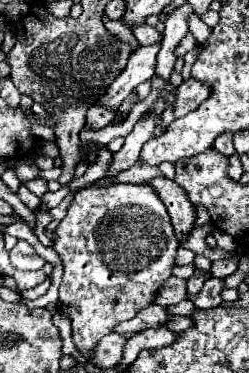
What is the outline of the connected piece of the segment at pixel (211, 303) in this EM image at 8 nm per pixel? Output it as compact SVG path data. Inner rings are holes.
M215 277L207 279L205 285L203 285L203 289L201 289L201 293L199 293L199 295L193 295L191 301L193 301L195 307L199 307L199 309L213 309L213 307L221 305L223 299L221 299L219 293L217 293L217 279L215 279Z

